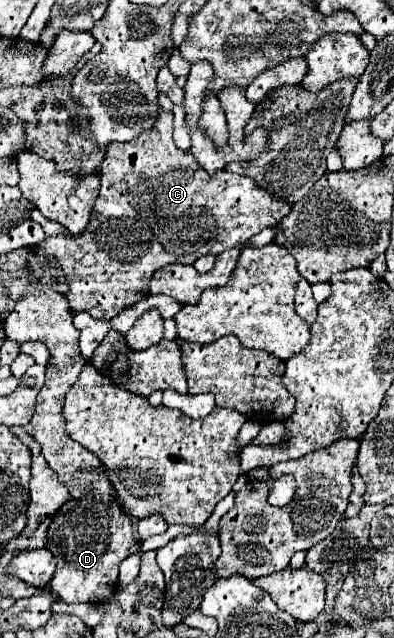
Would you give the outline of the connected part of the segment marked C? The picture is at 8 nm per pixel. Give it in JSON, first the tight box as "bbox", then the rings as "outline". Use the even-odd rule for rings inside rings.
{"bbox":[37,106,291,320],"outline":[[[161,106],[153,128],[141,132],[129,144],[113,142],[105,152],[101,164],[101,192],[85,232],[77,236],[57,234],[37,244],[37,252],[49,256],[49,260],[57,260],[57,266],[65,272],[65,282],[69,284],[65,298],[75,314],[89,312],[93,318],[111,320],[147,296],[151,276],[165,264],[193,264],[205,254],[217,256],[227,248],[243,246],[257,232],[267,226],[277,226],[277,220],[291,212],[289,204],[271,200],[249,176],[231,174],[229,170],[207,174],[191,152],[179,150],[173,144],[173,114],[165,112]]]}

